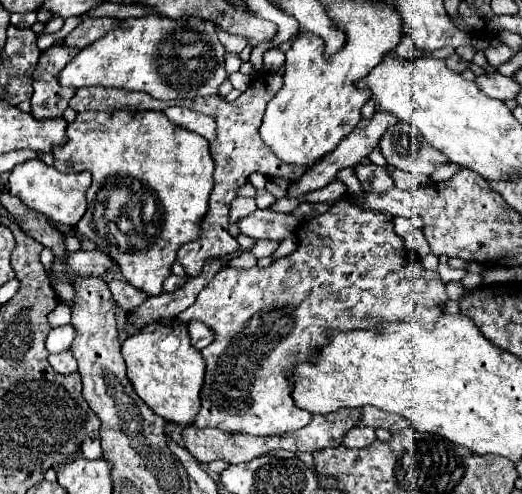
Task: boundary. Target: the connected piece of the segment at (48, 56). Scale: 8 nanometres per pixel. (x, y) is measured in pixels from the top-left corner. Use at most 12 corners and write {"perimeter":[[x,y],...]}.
{"perimeter":[[54,44],[34,70],[32,116],[60,118],[76,90],[58,84],[78,54]]}

